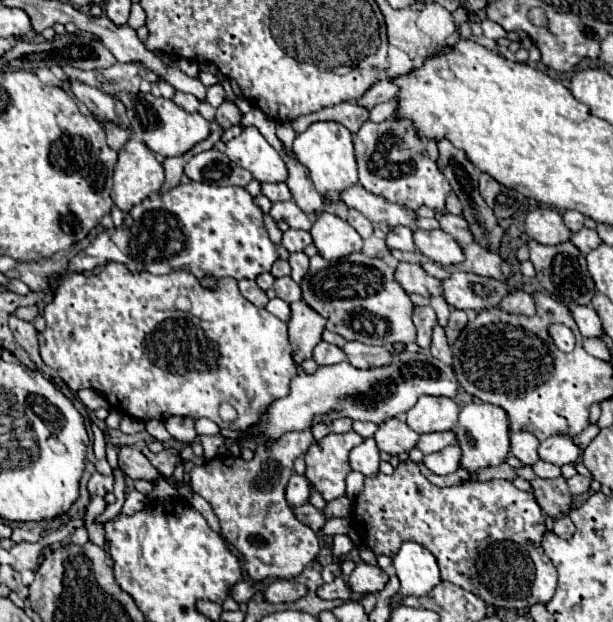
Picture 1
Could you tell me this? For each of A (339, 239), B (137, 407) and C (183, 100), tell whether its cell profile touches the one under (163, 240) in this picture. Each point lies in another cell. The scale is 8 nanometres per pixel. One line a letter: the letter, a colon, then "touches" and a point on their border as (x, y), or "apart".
A: apart
B: touches (151, 272)
C: apart

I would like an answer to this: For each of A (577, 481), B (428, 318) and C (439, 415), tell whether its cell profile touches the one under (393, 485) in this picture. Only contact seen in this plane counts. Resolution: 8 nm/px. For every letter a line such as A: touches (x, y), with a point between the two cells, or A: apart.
A: apart
B: apart
C: apart

